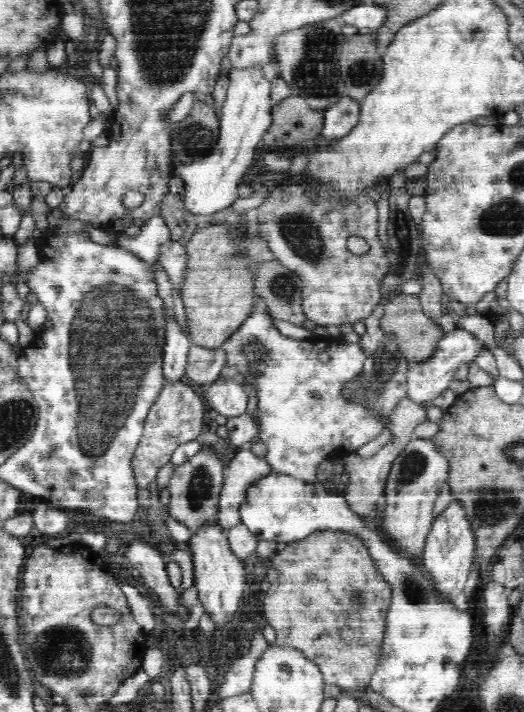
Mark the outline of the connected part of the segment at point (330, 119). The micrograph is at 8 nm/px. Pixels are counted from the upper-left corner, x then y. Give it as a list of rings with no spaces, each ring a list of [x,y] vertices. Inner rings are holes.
[[[346,95],[323,110],[324,122],[320,137],[334,140],[348,134],[358,124],[361,102]]]

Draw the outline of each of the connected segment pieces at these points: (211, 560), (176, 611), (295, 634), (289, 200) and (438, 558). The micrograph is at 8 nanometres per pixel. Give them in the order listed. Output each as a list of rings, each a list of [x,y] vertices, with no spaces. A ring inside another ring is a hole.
[[[217,524],[208,528],[198,528],[196,536],[193,536],[187,545],[195,560],[194,586],[198,592],[198,600],[218,632],[222,632],[226,624],[230,624],[236,618],[236,612],[240,608],[244,586],[246,587],[246,568],[242,565],[242,560],[236,558],[230,550],[225,532]]]
[[[133,540],[126,547],[124,556],[130,562],[130,568],[139,570],[146,586],[158,596],[158,605],[162,609],[173,615],[185,616],[181,592],[170,582],[168,562],[164,560],[162,550],[141,540]]]
[[[323,530],[287,543],[286,548],[269,559],[267,577],[271,587],[262,604],[266,620],[276,630],[276,641],[304,651],[319,666],[326,684],[338,685],[343,690],[356,687],[366,690],[382,657],[382,634],[391,602],[390,585],[380,577],[368,549],[348,533]]]
[[[301,184],[288,186],[284,190],[274,192],[270,199],[265,200],[257,209],[260,212],[263,238],[267,240],[274,258],[280,260],[284,266],[296,272],[302,281],[302,312],[304,316],[318,326],[338,326],[358,322],[366,318],[376,305],[382,300],[382,286],[384,276],[391,268],[388,255],[378,239],[378,210],[376,203],[368,196],[360,196],[349,205],[334,205],[324,201],[310,201],[303,196]],[[350,236],[361,236],[369,246],[368,252],[353,255],[346,247],[346,240]]]
[[[446,483],[440,488],[434,504],[432,504],[432,522],[426,537],[423,554],[419,557],[425,570],[433,576],[436,586],[441,592],[456,600],[458,593],[463,592],[470,568],[477,549],[475,529],[468,520],[466,509],[460,500],[453,498],[451,486]]]

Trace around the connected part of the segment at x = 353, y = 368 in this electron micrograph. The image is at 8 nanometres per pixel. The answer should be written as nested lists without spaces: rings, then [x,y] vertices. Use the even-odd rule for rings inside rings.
[[[255,286],[253,289],[253,302],[250,304],[250,312],[248,312],[248,316],[244,318],[244,322],[240,325],[240,328],[238,328],[238,330],[232,334],[232,336],[221,347],[227,352],[227,364],[235,365],[240,370],[236,377],[238,377],[238,379],[242,382],[250,380],[257,387],[257,396],[259,397],[257,410],[259,412],[259,422],[261,425],[258,437],[260,438],[260,441],[267,445],[267,454],[264,455],[264,460],[266,460],[266,464],[270,467],[270,470],[298,477],[300,480],[304,480],[306,482],[317,482],[318,480],[315,476],[316,468],[318,468],[318,464],[320,464],[320,462],[323,460],[343,459],[347,453],[357,451],[362,444],[366,444],[368,440],[375,438],[385,426],[385,424],[380,423],[376,417],[368,415],[368,411],[364,411],[364,407],[356,403],[350,403],[346,401],[346,399],[342,399],[342,397],[340,397],[340,390],[342,390],[344,382],[346,382],[346,380],[350,380],[350,378],[354,378],[356,374],[360,374],[360,372],[362,372],[364,361],[369,357],[369,353],[360,346],[359,342],[347,343],[343,338],[329,337],[295,340],[291,337],[286,337],[278,331],[278,328],[276,328],[276,322],[274,322],[274,319],[275,318],[269,313],[269,309],[264,305],[262,297],[258,295],[258,291],[256,291]],[[313,391],[317,391],[319,393],[318,398],[313,396]]]

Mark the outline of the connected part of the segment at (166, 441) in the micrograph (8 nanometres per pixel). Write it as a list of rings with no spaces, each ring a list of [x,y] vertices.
[[[165,378],[156,402],[150,406],[143,424],[143,432],[132,452],[131,465],[136,488],[146,489],[157,478],[159,468],[170,461],[180,442],[209,436],[204,423],[204,402],[198,393],[181,380]]]

